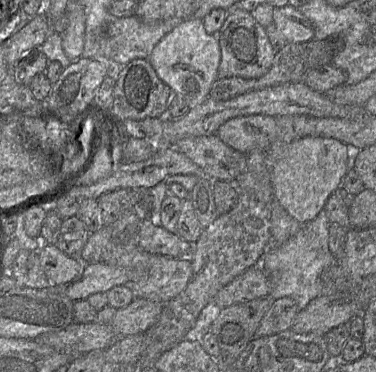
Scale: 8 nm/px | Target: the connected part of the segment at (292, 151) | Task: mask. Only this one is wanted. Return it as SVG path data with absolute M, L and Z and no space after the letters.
M308 136L284 146L273 165L270 182L275 198L296 221L305 224L319 214L329 196L340 190L340 181L348 170L349 147L328 137Z

